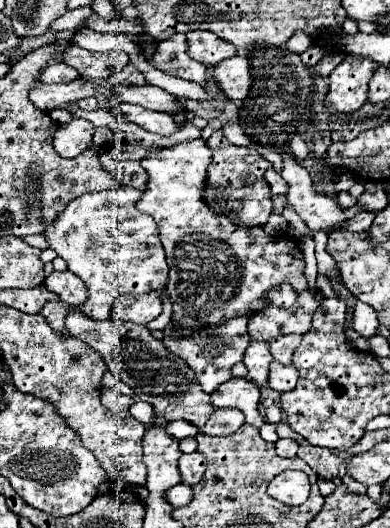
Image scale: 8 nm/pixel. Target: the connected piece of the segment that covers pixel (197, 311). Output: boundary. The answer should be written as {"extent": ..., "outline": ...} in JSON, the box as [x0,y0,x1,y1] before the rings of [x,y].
{"extent":[136,140,306,338],"outline":[[[204,140],[182,142],[170,148],[164,148],[156,154],[150,154],[142,160],[142,166],[150,174],[148,188],[138,200],[136,208],[144,214],[150,214],[160,228],[162,246],[166,250],[166,262],[170,266],[170,282],[166,286],[170,304],[172,304],[172,334],[174,338],[186,338],[192,330],[202,330],[206,326],[216,326],[240,314],[254,314],[266,306],[266,294],[270,288],[280,284],[290,284],[300,294],[306,290],[304,276],[304,256],[296,240],[284,236],[270,236],[262,226],[242,228],[230,222],[230,214],[214,214],[208,202],[202,198],[206,190],[206,170],[210,166],[210,148]]]}

